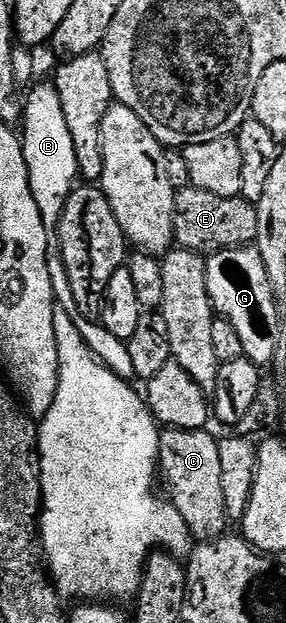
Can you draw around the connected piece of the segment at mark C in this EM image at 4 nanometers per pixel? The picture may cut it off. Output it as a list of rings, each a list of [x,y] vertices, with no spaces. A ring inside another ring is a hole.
[[[166,428],[161,433],[161,456],[159,469],[162,474],[169,476],[169,485],[173,488],[171,503],[183,515],[183,523],[187,523],[189,534],[194,542],[204,543],[216,541],[218,537],[226,536],[225,525],[230,524],[229,516],[223,503],[223,475],[219,464],[219,441],[209,434],[208,428],[203,429],[170,429]]]

